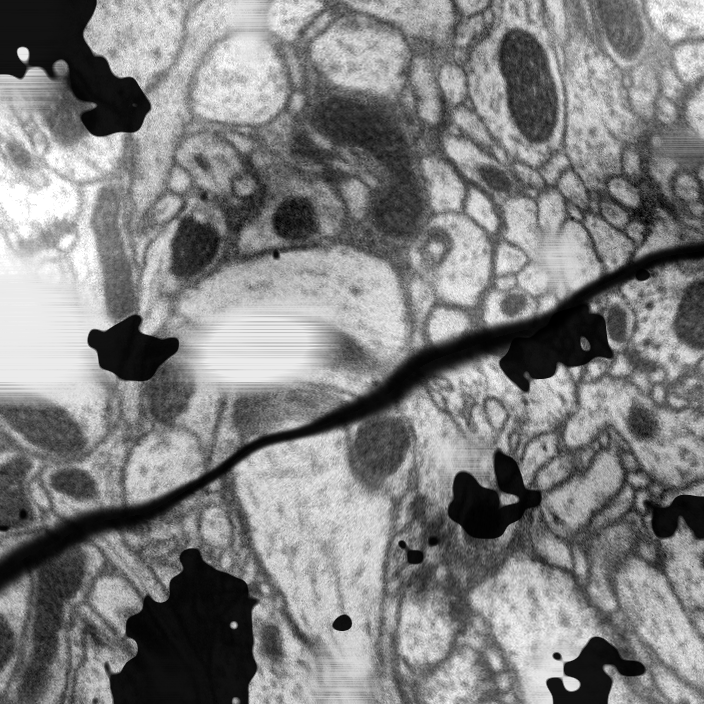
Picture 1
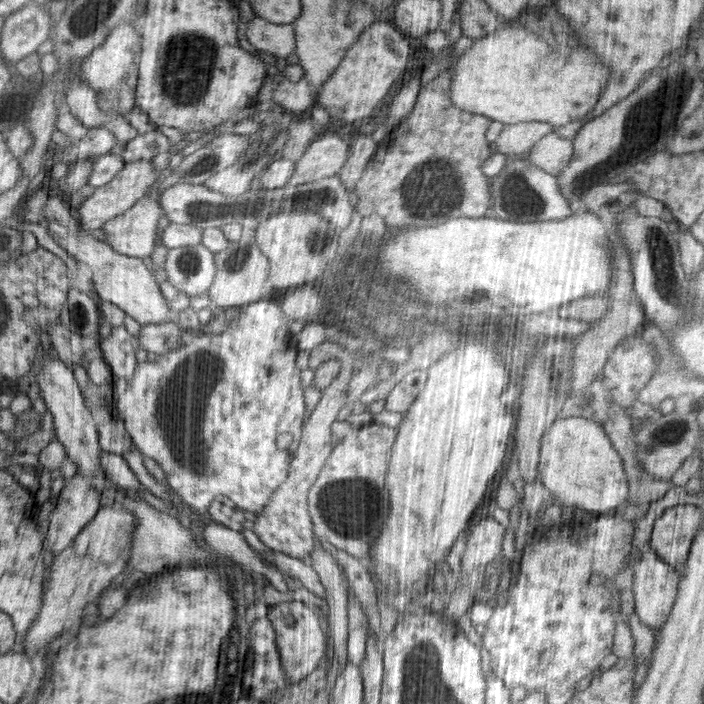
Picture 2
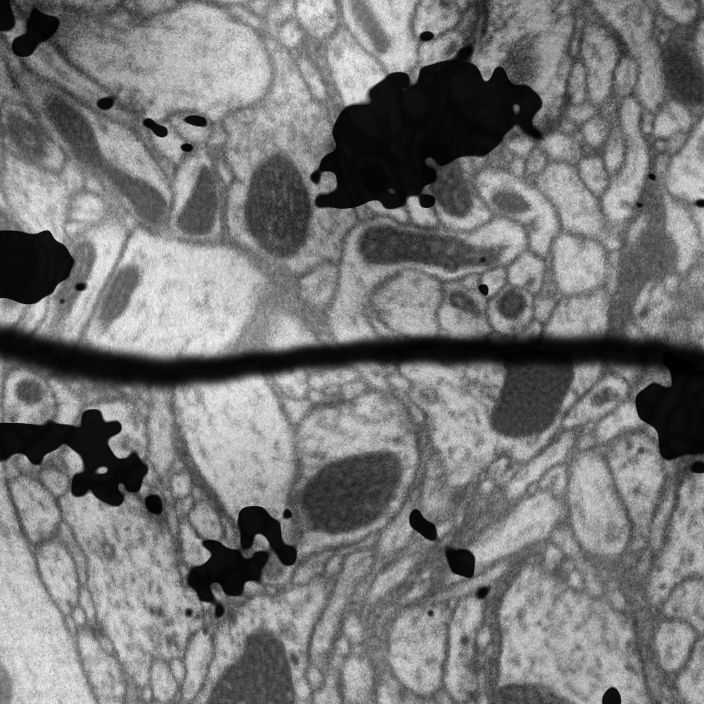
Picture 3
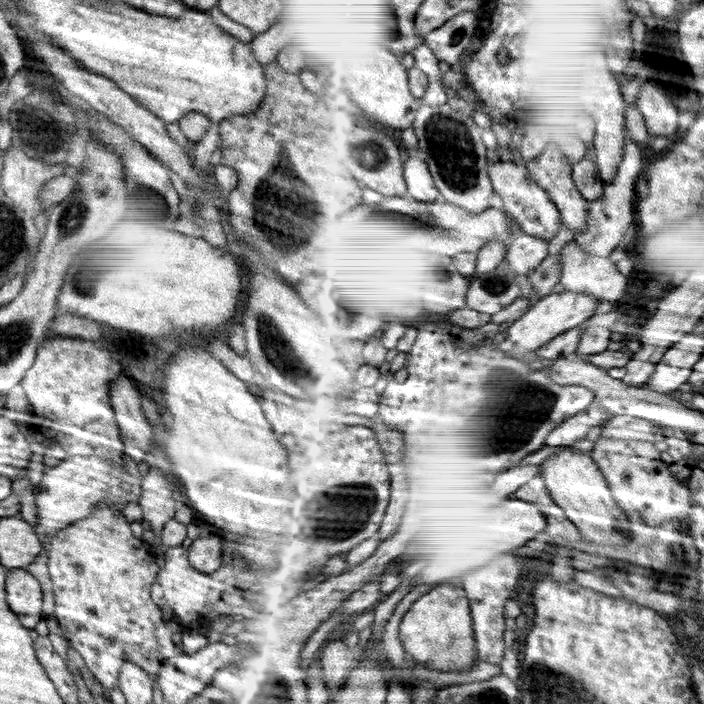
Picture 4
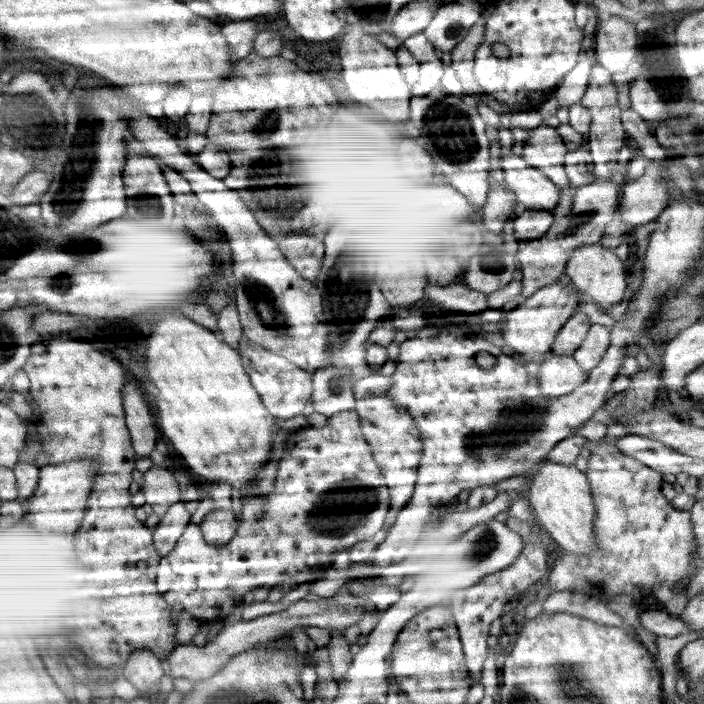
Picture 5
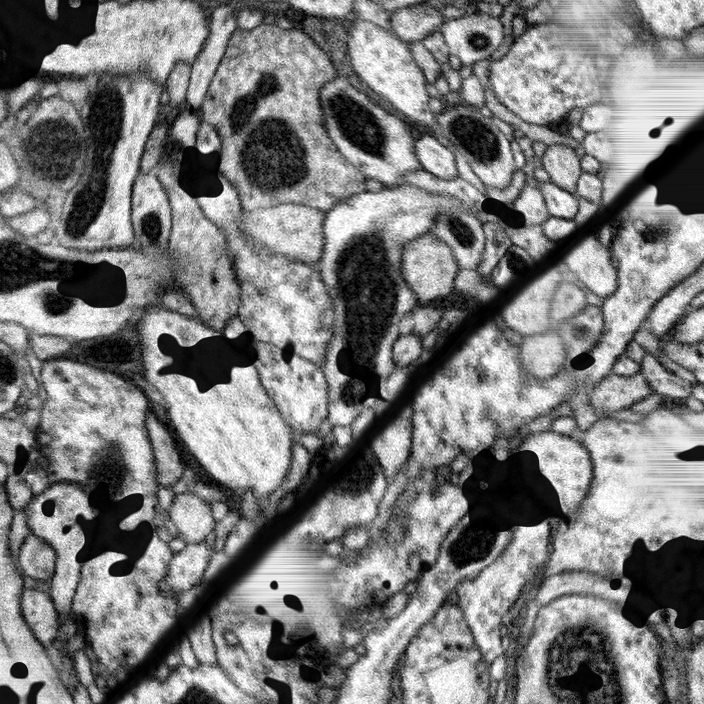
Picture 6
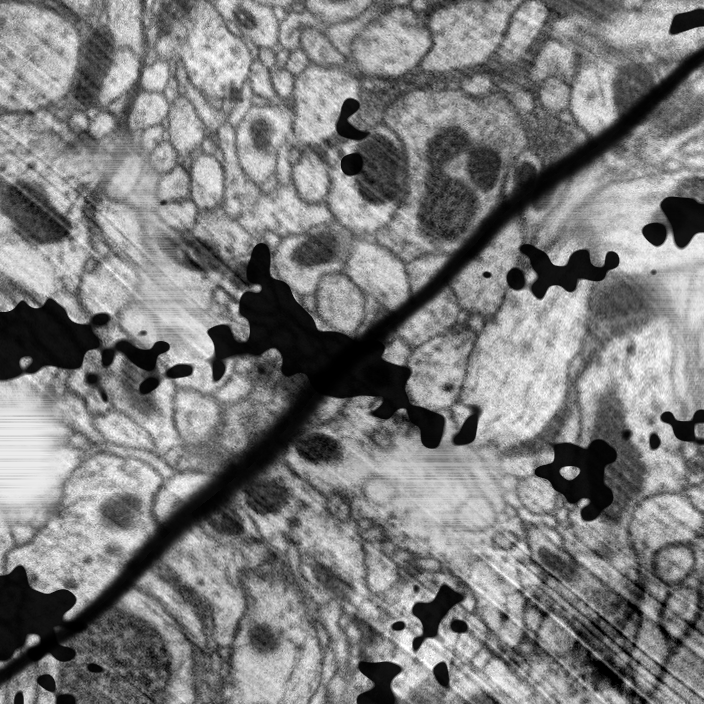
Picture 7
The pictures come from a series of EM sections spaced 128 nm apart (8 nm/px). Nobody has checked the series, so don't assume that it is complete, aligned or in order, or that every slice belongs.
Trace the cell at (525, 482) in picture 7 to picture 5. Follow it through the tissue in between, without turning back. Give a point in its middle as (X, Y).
(162, 491)

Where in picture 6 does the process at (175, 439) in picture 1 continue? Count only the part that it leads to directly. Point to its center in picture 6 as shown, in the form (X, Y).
(62, 516)

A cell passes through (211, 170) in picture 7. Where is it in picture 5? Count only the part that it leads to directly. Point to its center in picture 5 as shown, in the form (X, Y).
(501, 204)

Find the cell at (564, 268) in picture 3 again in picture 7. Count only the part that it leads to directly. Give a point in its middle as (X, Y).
(103, 291)

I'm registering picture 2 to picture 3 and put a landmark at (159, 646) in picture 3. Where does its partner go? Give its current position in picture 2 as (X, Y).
(542, 666)

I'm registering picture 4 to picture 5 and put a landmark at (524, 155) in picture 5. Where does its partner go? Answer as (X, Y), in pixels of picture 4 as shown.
(524, 168)

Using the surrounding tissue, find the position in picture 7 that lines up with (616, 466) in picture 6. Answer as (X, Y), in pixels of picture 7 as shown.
(120, 506)

